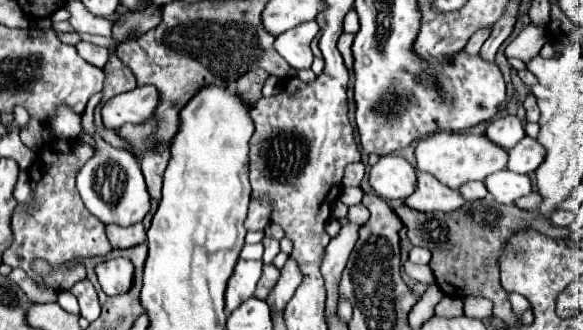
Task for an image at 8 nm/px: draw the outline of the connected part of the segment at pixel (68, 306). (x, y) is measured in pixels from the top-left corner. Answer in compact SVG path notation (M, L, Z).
M63 290L63 292L59 292L59 306L63 308L63 310L67 310L67 312L71 312L71 314L79 314L79 306L77 306L77 298L71 294L71 292L67 292L67 290Z

